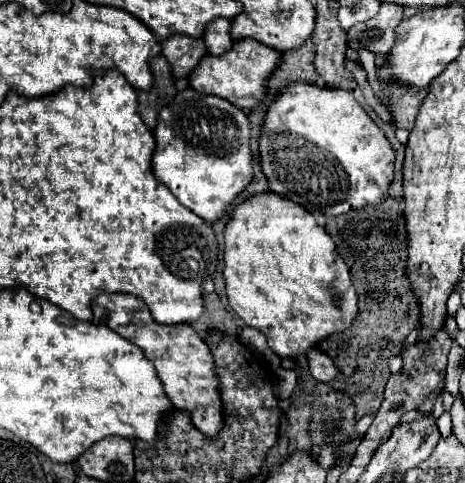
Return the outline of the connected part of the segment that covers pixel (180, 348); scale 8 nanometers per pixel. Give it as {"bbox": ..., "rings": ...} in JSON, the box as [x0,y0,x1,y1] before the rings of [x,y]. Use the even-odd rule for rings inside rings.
{"bbox":[93,294,223,434],"rings":[[[101,294],[93,300],[93,322],[107,324],[111,330],[137,344],[145,356],[155,364],[157,376],[161,378],[167,396],[177,410],[189,412],[191,422],[201,434],[219,434],[223,428],[223,400],[219,398],[219,378],[215,370],[213,354],[207,342],[189,326],[177,324],[167,326],[151,318],[147,304],[131,294]]]}

